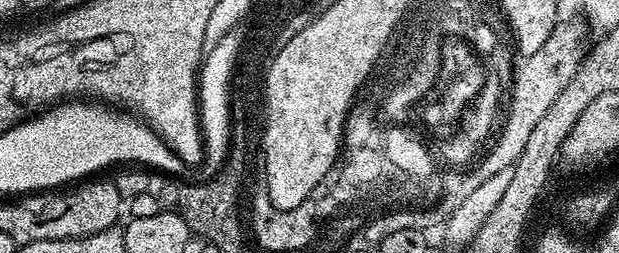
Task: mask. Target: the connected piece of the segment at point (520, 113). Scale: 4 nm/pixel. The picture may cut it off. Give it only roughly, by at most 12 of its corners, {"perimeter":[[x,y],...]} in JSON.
{"perimeter":[[559,22],[513,69],[506,125],[477,161],[442,180],[442,218],[511,169],[586,58],[586,32]]}

